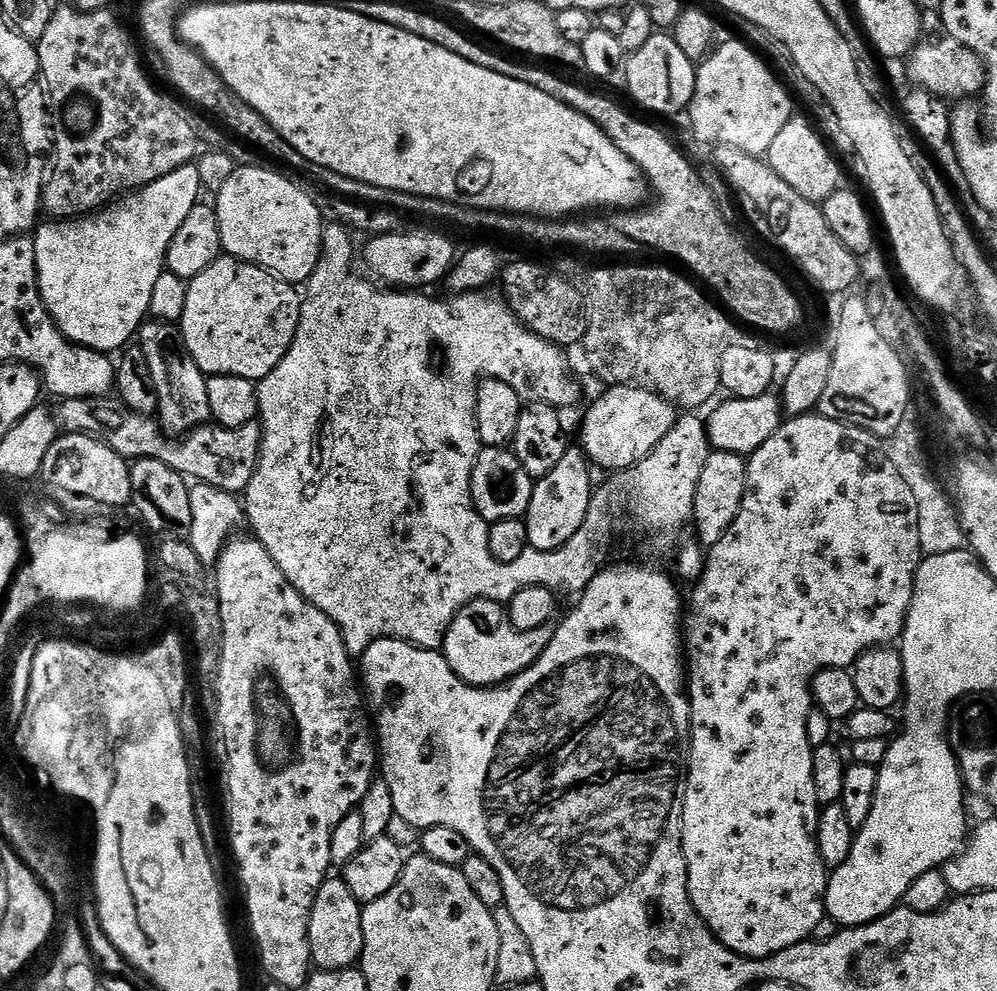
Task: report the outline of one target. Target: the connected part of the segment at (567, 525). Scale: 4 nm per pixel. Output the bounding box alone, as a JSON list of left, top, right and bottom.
[526,446,594,552]

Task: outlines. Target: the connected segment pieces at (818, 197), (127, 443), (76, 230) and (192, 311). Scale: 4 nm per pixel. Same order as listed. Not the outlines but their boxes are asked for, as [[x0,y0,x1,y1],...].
[[766,118,841,205],[58,394,263,494],[35,164,202,354],[178,254,302,382]]

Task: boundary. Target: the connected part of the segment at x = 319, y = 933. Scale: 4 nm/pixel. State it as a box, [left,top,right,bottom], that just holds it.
[308,878,364,972]

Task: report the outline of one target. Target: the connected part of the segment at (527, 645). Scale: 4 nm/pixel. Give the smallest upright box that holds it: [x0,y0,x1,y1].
[444,600,552,688]

